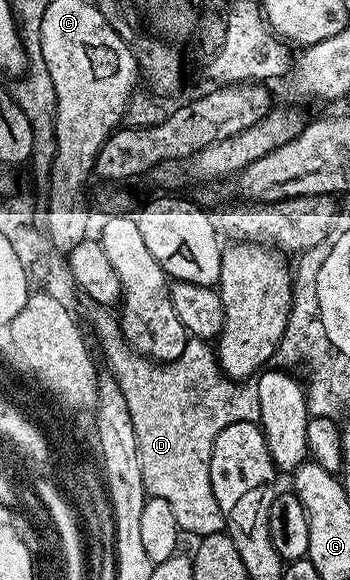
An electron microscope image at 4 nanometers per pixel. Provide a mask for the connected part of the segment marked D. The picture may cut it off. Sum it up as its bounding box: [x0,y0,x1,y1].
[97,316,259,539]

